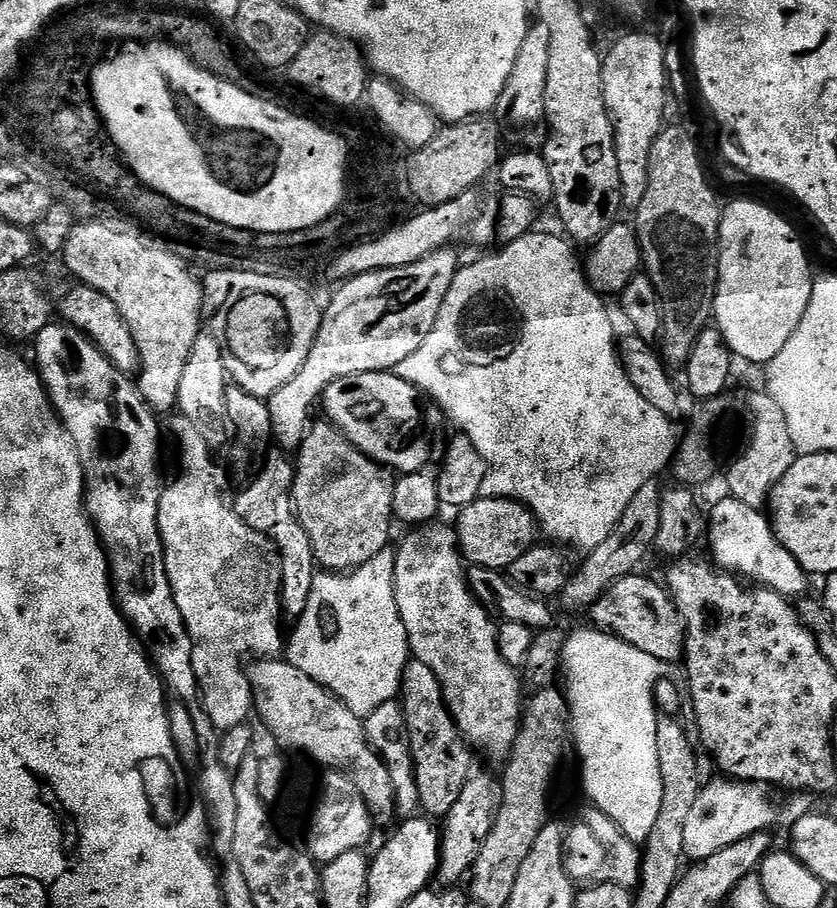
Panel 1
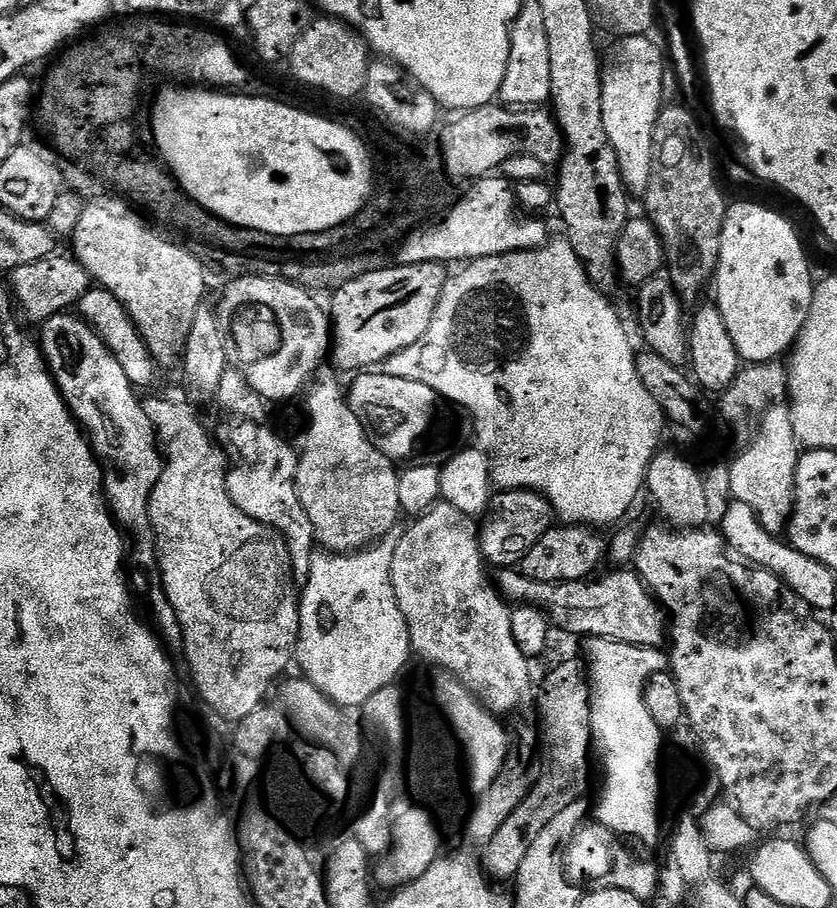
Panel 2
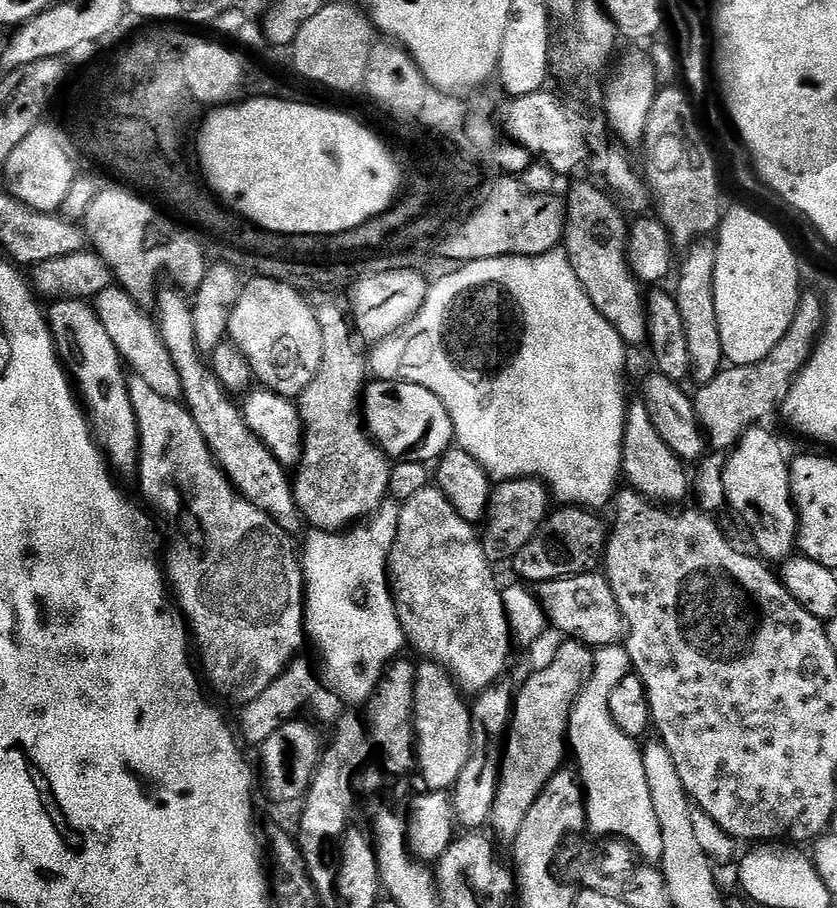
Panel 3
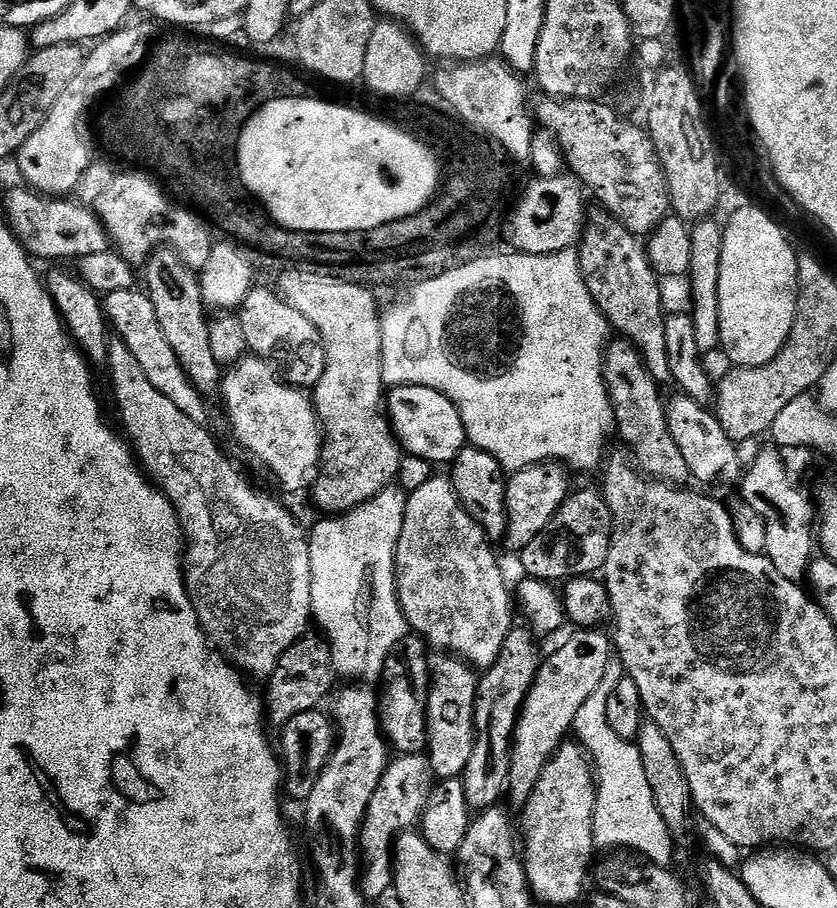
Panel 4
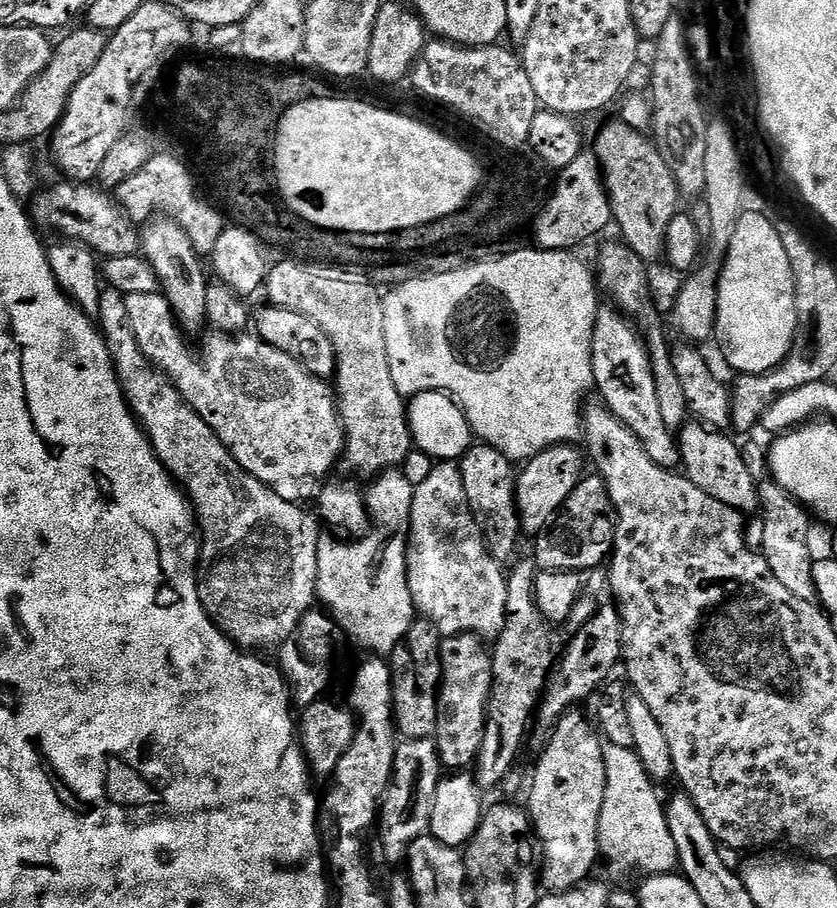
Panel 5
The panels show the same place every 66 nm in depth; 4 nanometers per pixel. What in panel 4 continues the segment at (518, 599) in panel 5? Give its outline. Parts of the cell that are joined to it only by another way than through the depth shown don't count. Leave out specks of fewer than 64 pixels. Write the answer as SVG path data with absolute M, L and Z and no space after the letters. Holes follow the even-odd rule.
M514 626L508 632L498 660L478 681L475 702L476 740L472 756L461 775L469 809L495 807L505 793L511 764L512 740L521 707L527 698L542 663L537 639L526 626Z

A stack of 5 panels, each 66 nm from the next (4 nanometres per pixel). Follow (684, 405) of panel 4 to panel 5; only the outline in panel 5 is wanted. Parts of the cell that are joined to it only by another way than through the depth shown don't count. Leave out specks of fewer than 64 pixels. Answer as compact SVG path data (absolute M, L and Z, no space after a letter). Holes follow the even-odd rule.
M699 422L685 423L678 433L680 445L680 464L683 475L688 477L698 490L706 490L712 498L742 514L755 513L759 509L758 480L752 477L740 448L724 436L723 431L709 428Z

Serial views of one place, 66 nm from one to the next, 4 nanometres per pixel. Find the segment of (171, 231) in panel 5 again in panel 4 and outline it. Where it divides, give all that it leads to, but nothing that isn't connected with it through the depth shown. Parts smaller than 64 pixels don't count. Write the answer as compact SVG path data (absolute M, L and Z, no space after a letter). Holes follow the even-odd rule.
M165 246L148 257L142 280L148 283L146 291L154 302L166 342L170 342L170 348L178 354L192 385L205 397L211 398L215 392L217 395L222 388L222 366L214 358L214 349L210 346L210 312L204 306L197 269L190 267L176 249Z

